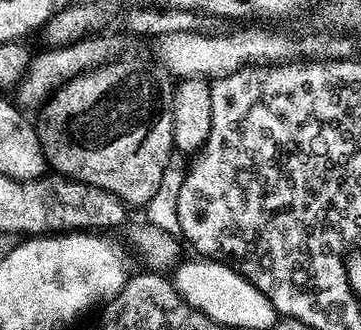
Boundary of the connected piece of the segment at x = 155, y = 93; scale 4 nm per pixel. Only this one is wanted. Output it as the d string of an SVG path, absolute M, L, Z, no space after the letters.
M127 53L124 57L116 56L114 59L108 59L102 64L96 65L92 69L86 69L84 73L77 75L66 81L65 84L59 86L46 101L43 102L38 110L39 121L34 122L35 135L39 140L39 147L43 152L44 162L48 166L51 165L56 174L61 177L72 177L75 181L81 183L89 183L93 187L101 187L105 191L109 191L113 195L117 195L128 206L145 207L149 203L149 199L153 199L153 195L157 191L157 187L161 187L161 175L165 175L165 167L170 163L173 156L173 107L174 95L177 88L176 82L171 76L170 70L163 67L158 60L150 61L147 57L142 57L139 53Z

